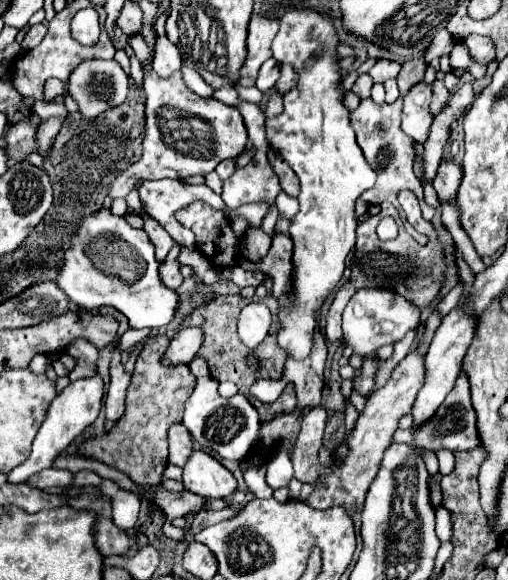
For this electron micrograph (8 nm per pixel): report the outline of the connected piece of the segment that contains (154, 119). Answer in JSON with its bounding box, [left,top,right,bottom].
[110,71,248,197]

